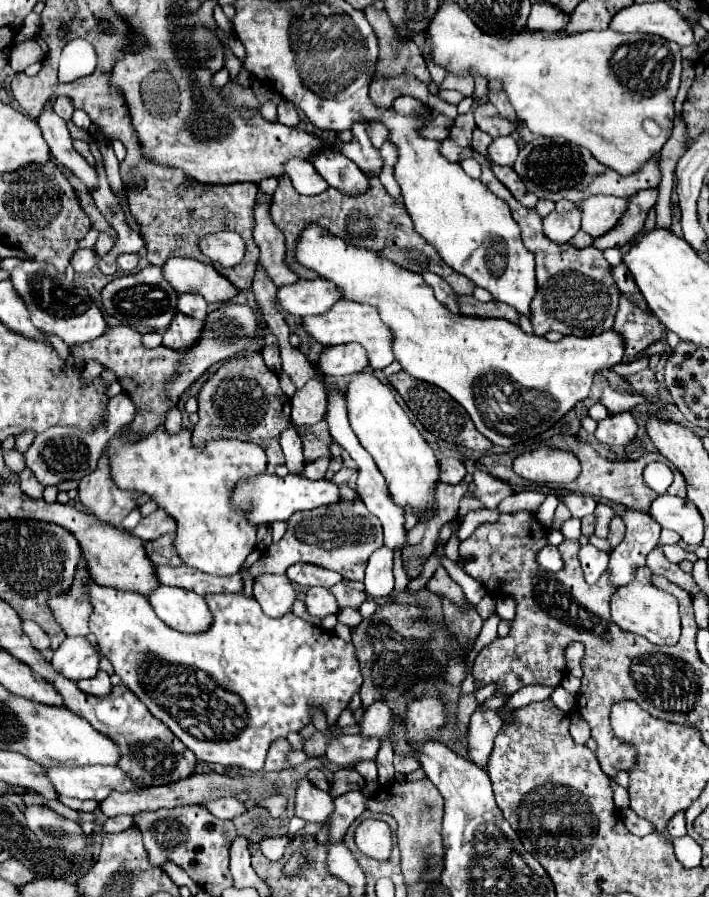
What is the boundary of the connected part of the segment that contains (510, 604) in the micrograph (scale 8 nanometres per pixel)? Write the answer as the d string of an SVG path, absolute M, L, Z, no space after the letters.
M502 595L502 597L496 599L496 613L498 613L502 619L512 619L512 617L514 617L514 609L516 609L514 605L516 605L516 603L514 603L512 597Z

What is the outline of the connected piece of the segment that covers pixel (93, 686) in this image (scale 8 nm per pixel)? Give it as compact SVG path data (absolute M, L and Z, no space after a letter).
M100 669L100 671L96 673L96 677L92 677L92 679L88 679L88 681L80 681L78 687L80 687L82 691L90 693L90 695L98 695L98 697L102 697L102 695L108 695L108 693L110 693L112 683L110 683L108 673Z

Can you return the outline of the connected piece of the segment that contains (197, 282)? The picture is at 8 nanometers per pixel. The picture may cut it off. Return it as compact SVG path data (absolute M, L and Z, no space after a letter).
M172 257L162 265L162 271L178 293L200 293L208 303L228 301L236 295L236 287L228 279L218 275L212 265L196 259Z

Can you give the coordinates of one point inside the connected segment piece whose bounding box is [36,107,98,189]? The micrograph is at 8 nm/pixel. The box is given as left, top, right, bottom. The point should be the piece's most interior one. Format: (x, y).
(54, 130)

